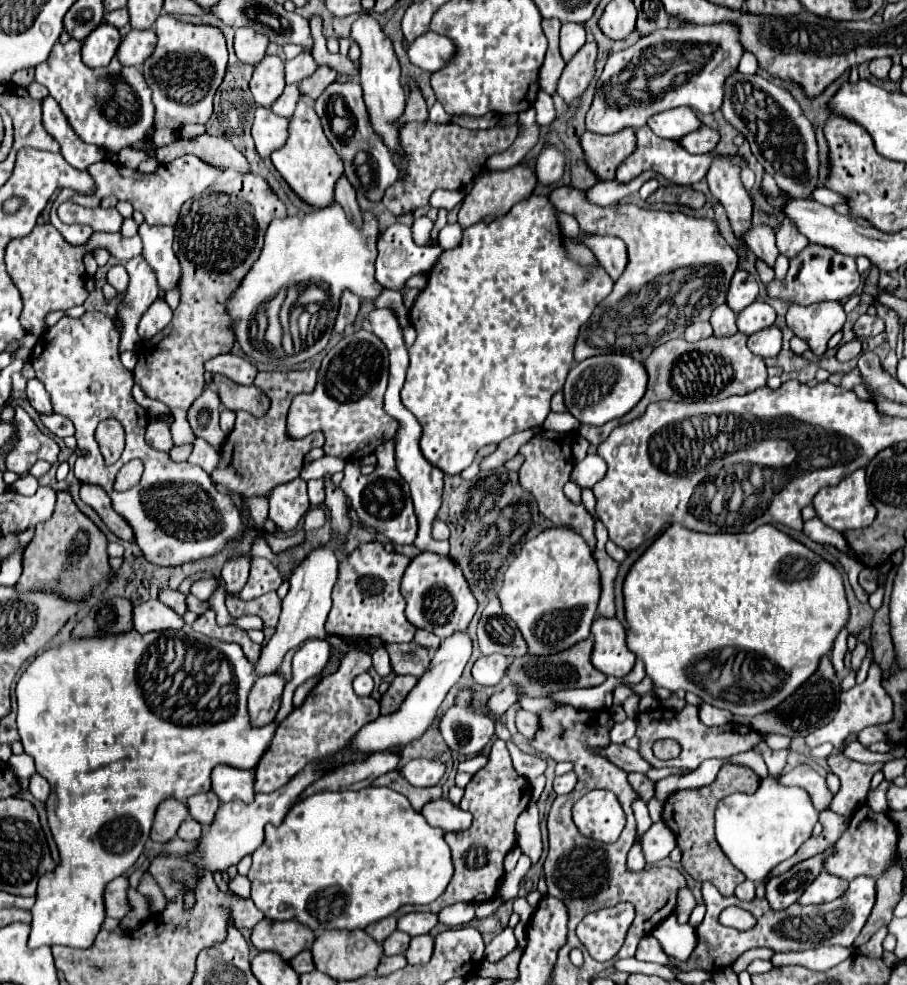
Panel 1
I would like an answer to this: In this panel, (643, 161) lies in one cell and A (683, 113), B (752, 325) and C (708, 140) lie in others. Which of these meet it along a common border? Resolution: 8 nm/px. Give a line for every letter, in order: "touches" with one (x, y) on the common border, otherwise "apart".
A: touches (659, 135)
B: apart
C: touches (690, 152)

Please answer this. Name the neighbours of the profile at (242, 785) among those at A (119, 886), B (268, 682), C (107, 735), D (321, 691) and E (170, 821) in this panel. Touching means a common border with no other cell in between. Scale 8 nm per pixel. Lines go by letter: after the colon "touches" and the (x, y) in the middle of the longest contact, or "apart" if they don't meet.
A: apart
B: apart
C: touches (228, 765)
D: touches (253, 780)
E: apart

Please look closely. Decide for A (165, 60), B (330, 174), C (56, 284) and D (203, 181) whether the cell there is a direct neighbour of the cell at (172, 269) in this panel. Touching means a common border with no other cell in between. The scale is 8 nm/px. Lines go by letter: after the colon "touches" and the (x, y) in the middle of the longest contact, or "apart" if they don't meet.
A: apart
B: apart
C: touches (141, 242)
D: touches (158, 224)

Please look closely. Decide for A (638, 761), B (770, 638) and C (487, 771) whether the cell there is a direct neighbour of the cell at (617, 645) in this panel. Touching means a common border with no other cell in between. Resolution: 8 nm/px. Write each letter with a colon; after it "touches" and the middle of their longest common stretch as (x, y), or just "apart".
A: apart
B: touches (627, 647)
C: apart

